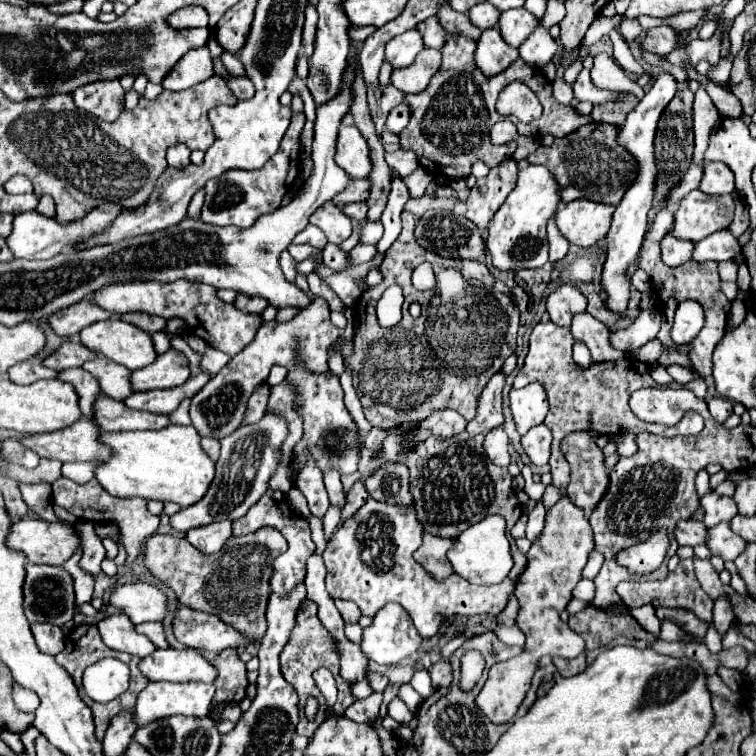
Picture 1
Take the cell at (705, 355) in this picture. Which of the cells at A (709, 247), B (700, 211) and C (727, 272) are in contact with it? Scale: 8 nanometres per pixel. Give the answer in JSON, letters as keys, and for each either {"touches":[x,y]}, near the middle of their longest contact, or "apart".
{"A":{"touches":[704,261]},"B":{"touches":[672,221]},"C":{"touches":[718,271]}}

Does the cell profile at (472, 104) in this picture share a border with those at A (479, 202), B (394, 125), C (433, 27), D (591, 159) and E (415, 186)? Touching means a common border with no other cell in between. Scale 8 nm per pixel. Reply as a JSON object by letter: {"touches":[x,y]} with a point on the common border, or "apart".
{"A":{"touches":[501,162]},"B":{"touches":[409,116]},"C":{"touches":[444,41]},"D":{"touches":[574,131]},"E":{"touches":[427,171]}}

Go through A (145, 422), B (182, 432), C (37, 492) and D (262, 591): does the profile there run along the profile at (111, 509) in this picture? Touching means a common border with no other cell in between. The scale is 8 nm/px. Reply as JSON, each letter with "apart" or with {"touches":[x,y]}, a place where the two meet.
{"A":"apart","B":{"touches":[115,496]},"C":{"touches":[51,493]},"D":{"touches":[145,540]}}

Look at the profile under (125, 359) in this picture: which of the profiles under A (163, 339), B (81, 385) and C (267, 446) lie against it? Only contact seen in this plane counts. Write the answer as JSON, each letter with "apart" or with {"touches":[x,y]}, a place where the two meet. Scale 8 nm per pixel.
{"A":{"touches":[153,344]},"B":"apart","C":"apart"}

